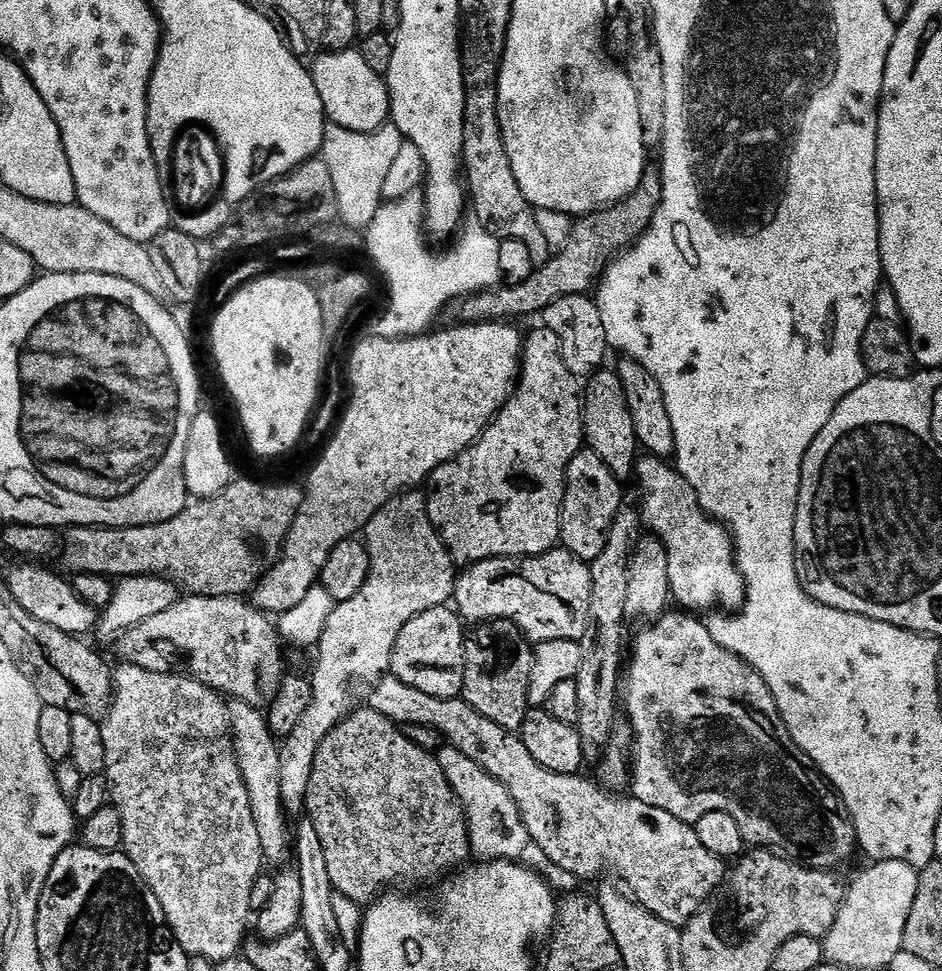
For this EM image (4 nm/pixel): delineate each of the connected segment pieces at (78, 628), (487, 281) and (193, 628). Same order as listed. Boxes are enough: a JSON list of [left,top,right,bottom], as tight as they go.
[[7,562,101,637],[366,195,494,340],[114,594,284,710]]

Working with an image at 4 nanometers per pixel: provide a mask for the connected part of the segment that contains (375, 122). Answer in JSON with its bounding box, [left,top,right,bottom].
[310,50,392,132]

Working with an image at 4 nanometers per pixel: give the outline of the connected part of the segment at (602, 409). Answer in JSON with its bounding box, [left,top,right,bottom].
[584,370,638,482]

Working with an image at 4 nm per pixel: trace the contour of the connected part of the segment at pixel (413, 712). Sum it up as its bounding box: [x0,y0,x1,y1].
[366,674,725,926]

